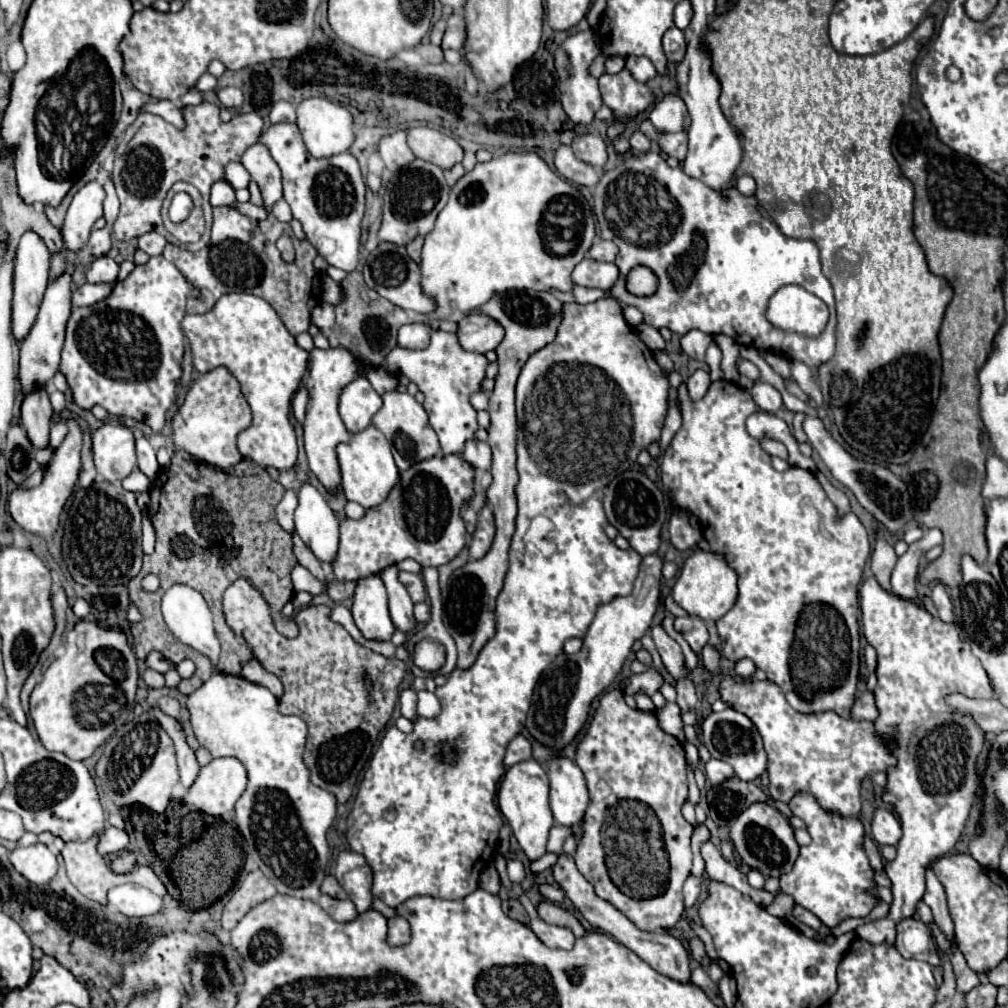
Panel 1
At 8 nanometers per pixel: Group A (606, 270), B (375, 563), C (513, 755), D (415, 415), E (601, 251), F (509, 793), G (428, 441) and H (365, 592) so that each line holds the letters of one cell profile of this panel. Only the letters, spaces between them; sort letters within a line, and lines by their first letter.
A
B
C
D G
E
F
H

